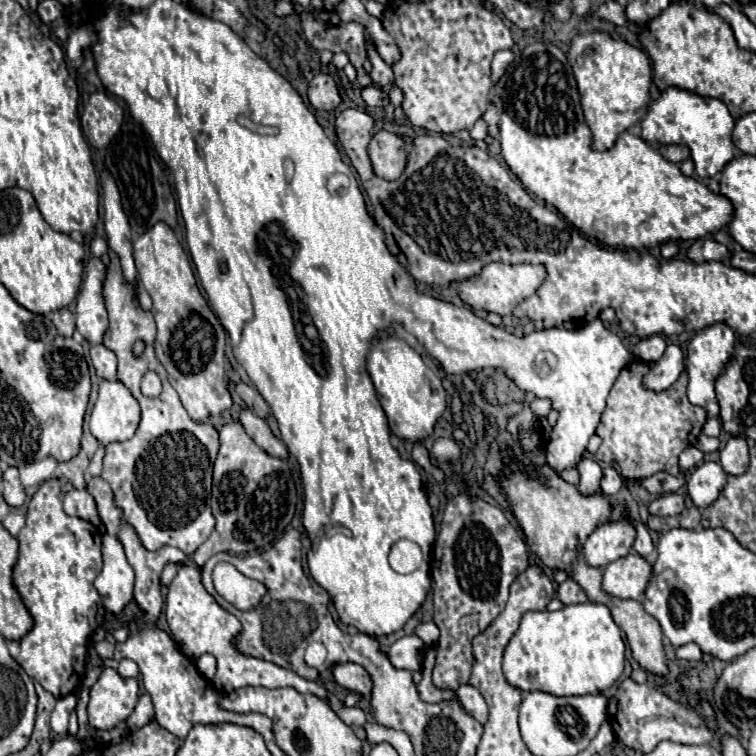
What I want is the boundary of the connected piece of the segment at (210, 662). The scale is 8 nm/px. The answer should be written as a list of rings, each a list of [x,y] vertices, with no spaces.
[[[202,655],[198,661],[196,661],[196,667],[200,671],[200,675],[204,675],[206,679],[212,679],[214,673],[216,673],[216,659],[212,655]]]

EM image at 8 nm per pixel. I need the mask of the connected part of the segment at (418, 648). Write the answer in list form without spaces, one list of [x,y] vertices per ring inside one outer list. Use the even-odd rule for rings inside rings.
[[[406,635],[398,641],[394,641],[388,649],[388,659],[396,669],[418,671],[420,663],[422,663],[420,655],[424,657],[424,643],[416,635]]]

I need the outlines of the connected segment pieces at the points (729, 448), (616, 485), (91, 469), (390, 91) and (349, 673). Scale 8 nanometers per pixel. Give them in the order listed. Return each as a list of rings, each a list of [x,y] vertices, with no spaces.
[[[730,437],[724,449],[720,449],[720,465],[728,475],[742,475],[748,469],[748,445],[742,437]]]
[[[606,467],[604,469],[604,477],[600,481],[600,489],[604,495],[616,495],[622,487],[622,477],[616,473],[616,469]]]
[[[97,450],[93,456],[91,463],[88,467],[88,472],[92,477],[99,476],[103,468],[103,458],[105,455],[105,450]]]
[[[366,41],[366,49],[368,49],[368,57],[370,57],[370,61],[372,61],[372,71],[370,71],[372,85],[378,87],[378,89],[382,89],[382,91],[388,95],[388,99],[390,99],[390,103],[392,103],[394,107],[400,107],[402,101],[404,101],[404,93],[402,93],[402,89],[394,83],[392,67],[380,59],[380,55],[376,53],[376,49],[374,49],[374,45],[372,45],[370,41]]]
[[[340,663],[334,667],[334,679],[338,685],[346,687],[348,691],[360,693],[362,697],[370,697],[372,693],[372,679],[364,667],[356,663]]]

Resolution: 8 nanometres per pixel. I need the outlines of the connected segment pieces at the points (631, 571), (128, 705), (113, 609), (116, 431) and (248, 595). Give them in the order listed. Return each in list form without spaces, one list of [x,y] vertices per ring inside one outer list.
[[[628,553],[626,557],[610,563],[602,575],[604,593],[618,599],[638,599],[644,593],[652,575],[652,567],[638,553]]]
[[[104,669],[90,689],[88,721],[94,729],[108,731],[126,721],[138,701],[138,681],[122,679],[114,669]]]
[[[102,537],[102,557],[104,567],[94,581],[106,611],[118,615],[130,601],[132,601],[132,587],[134,587],[134,571],[126,561],[122,543],[112,537]]]
[[[102,381],[98,399],[90,413],[90,431],[102,443],[126,441],[136,433],[140,407],[120,381]]]
[[[218,563],[214,567],[214,587],[216,591],[232,605],[236,605],[240,611],[250,611],[258,607],[258,603],[266,595],[266,585],[254,579],[244,577],[234,565]]]

